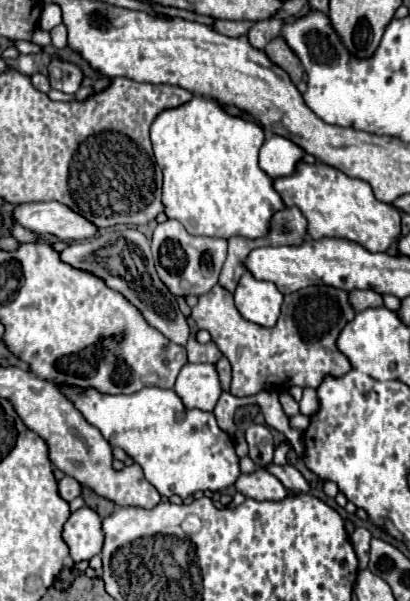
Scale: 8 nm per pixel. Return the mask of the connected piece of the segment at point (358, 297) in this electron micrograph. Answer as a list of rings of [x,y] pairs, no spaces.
[[[351,291],[347,301],[353,307],[353,311],[363,311],[369,307],[381,307],[383,305],[381,295],[377,295],[375,291]]]

